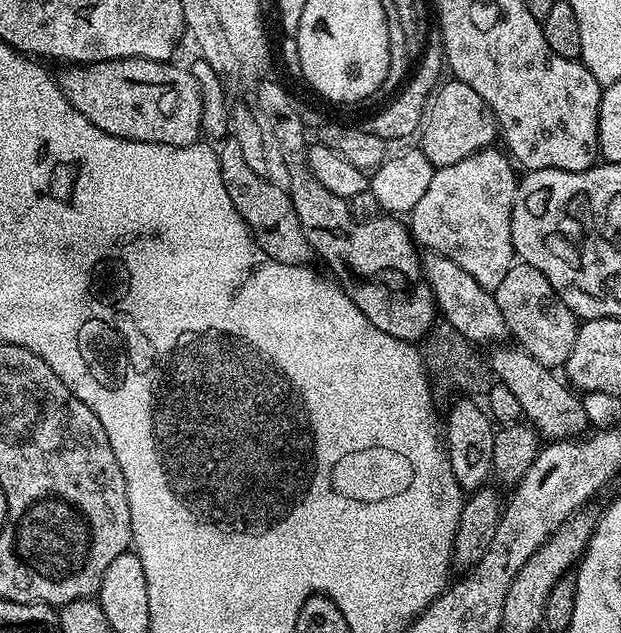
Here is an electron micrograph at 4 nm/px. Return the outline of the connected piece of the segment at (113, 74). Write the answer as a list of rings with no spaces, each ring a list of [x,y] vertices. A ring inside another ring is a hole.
[[[126,58],[93,64],[73,64],[61,67],[58,83],[62,94],[72,106],[86,117],[98,130],[123,140],[137,140],[151,144],[165,144],[175,148],[188,148],[201,139],[202,98],[200,87],[187,67],[179,68],[176,62]]]

